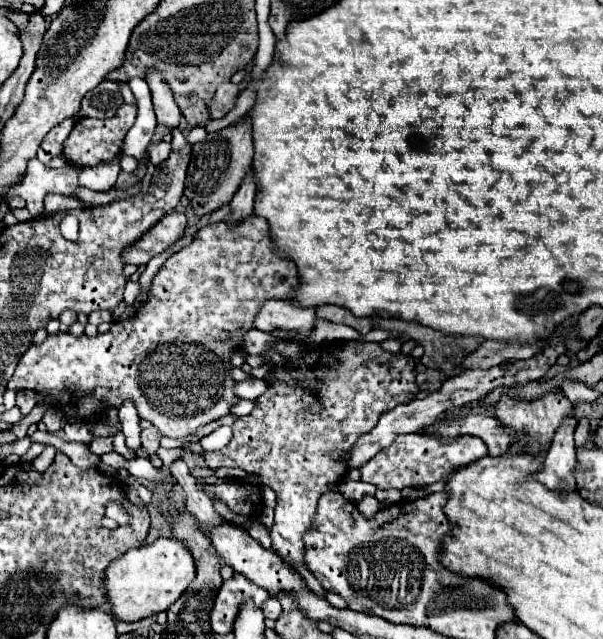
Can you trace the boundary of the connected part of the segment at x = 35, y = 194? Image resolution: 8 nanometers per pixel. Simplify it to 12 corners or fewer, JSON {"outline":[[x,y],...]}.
{"outline":[[31,159],[21,197],[31,215],[41,215],[48,193],[73,197],[75,167],[47,169]]}

